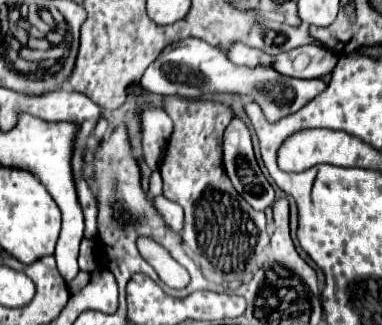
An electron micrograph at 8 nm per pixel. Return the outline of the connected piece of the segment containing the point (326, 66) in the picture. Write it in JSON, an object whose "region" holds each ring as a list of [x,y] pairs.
{"region":[[[314,45],[296,47],[272,57],[272,67],[278,73],[298,79],[322,79],[324,75],[330,75],[334,71],[336,63],[338,57],[334,53]]]}

